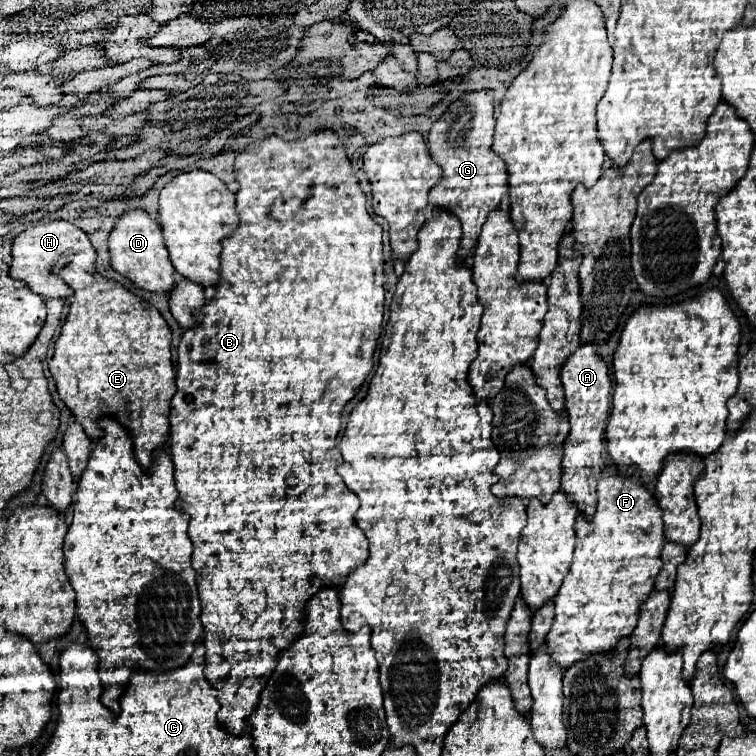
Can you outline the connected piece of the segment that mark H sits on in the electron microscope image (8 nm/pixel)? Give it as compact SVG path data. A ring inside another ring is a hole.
M46 220L38 222L12 240L12 266L10 266L10 278L26 282L34 292L40 296L50 298L70 298L70 286L58 278L58 270L66 266L68 262L80 262L80 266L88 273L95 273L94 266L96 252L88 240L88 234L84 230L76 228L68 220Z

